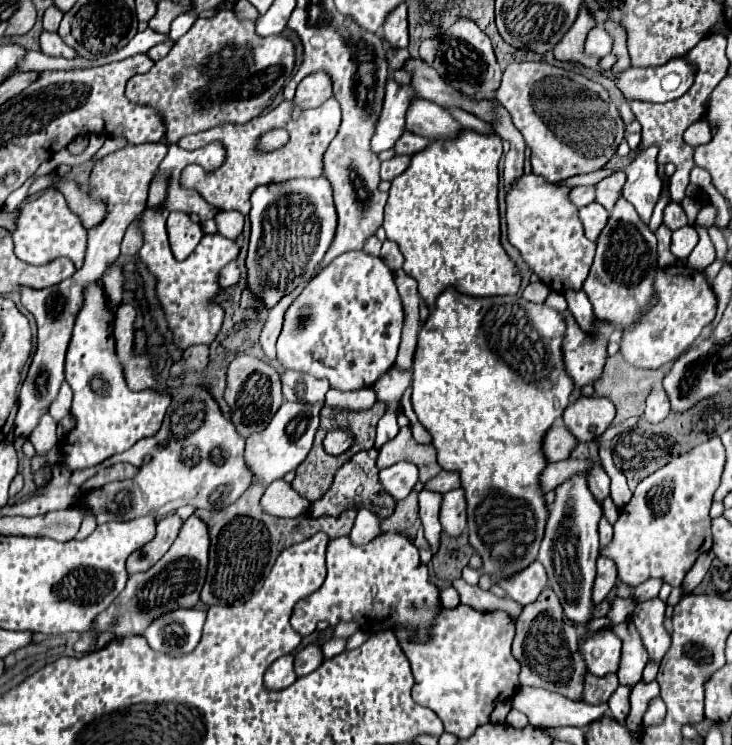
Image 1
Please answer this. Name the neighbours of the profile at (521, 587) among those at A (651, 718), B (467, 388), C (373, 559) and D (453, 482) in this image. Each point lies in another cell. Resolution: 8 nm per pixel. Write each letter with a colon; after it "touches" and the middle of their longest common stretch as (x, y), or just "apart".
A: apart
B: touches (518, 572)
C: apart
D: apart

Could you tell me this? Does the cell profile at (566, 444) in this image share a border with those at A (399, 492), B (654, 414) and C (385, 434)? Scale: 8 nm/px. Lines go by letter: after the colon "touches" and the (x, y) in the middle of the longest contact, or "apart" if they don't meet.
A: apart
B: apart
C: apart

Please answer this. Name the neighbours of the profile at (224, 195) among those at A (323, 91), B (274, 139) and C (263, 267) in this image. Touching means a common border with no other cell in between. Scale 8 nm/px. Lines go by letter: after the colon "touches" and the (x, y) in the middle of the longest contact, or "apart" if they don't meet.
A: touches (307, 108)
B: touches (267, 131)
C: touches (278, 182)

